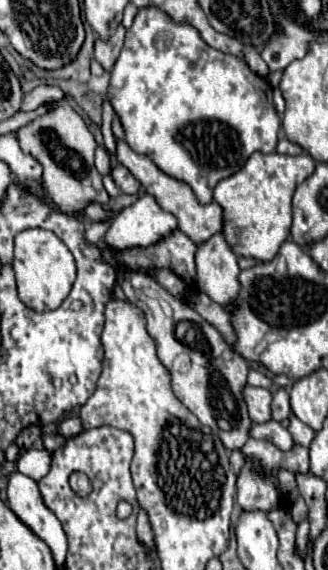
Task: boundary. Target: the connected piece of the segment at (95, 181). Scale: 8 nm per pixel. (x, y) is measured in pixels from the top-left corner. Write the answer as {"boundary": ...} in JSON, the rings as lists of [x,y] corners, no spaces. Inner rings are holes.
{"boundary":[[[66,97],[58,101],[48,101],[44,105],[52,109],[16,131],[20,149],[32,155],[42,165],[40,187],[44,189],[44,193],[50,195],[54,205],[70,217],[80,217],[82,211],[92,203],[108,205],[110,197],[102,185],[102,175],[94,167],[96,141],[88,131],[86,123],[70,107]]]}

